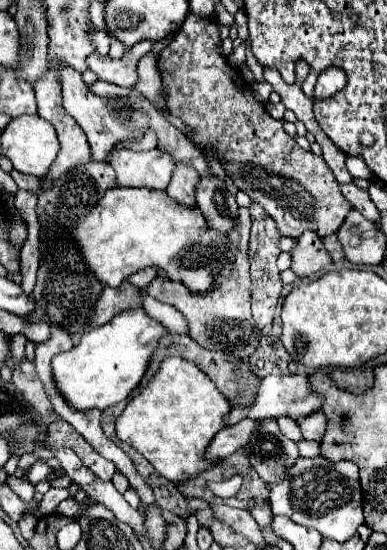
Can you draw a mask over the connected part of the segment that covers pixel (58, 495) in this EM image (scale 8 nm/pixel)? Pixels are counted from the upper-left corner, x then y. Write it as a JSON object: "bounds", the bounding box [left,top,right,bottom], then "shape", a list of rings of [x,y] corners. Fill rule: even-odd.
{"bounds":[40,490,68,516],"shape":[[[50,490],[44,498],[42,498],[42,502],[40,502],[40,514],[42,516],[46,516],[46,514],[52,514],[52,512],[56,512],[56,506],[62,502],[62,500],[66,500],[68,498],[68,492],[66,490]]]}

